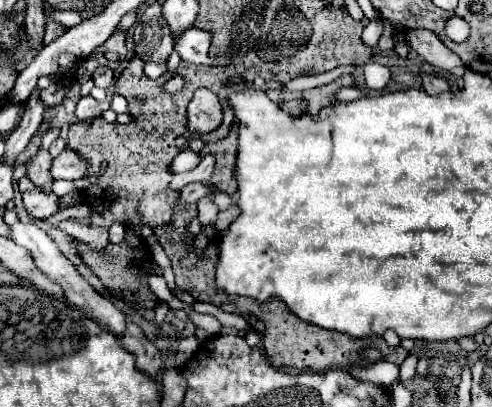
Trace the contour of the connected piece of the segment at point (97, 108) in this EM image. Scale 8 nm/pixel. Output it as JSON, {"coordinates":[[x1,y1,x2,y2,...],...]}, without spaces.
{"coordinates":[[86,96,86,98,80,98,74,114,76,114,78,122,92,122,108,108,110,108,110,102,96,102,92,96]]}

